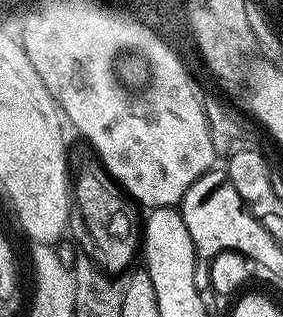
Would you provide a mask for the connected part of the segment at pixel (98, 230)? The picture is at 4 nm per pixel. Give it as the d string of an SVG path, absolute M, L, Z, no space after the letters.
M99 158L84 159L80 172L74 175L74 207L80 210L80 219L96 246L94 259L105 272L127 272L133 266L132 258L137 258L142 247L142 215L137 204L125 195L119 183L104 170Z

